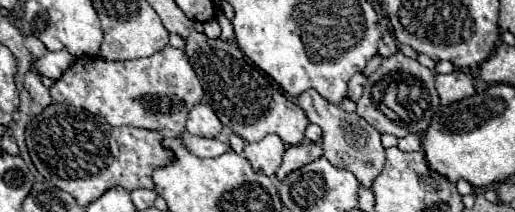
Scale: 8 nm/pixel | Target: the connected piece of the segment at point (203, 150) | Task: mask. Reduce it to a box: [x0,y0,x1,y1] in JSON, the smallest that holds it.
[178,134,230,158]

